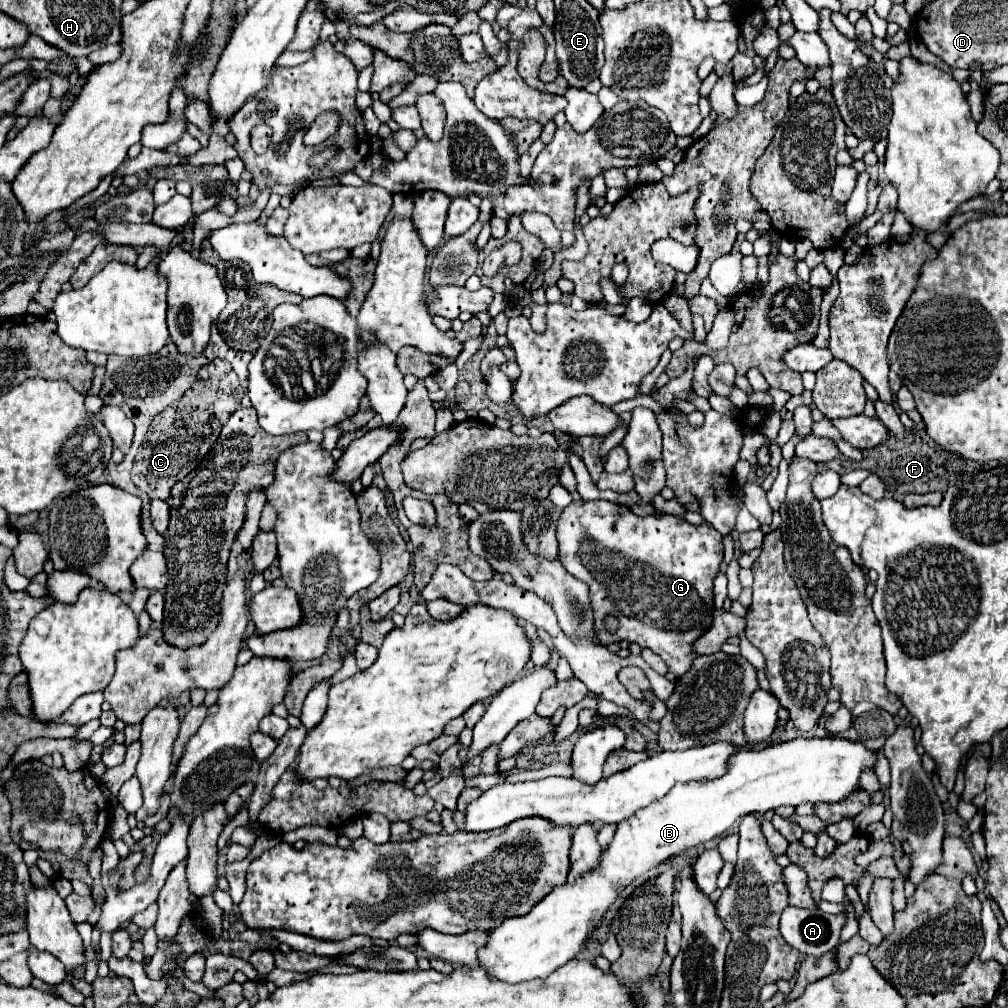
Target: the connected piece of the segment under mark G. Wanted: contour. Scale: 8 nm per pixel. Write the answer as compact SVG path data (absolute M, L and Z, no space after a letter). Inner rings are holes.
M572 501L558 519L558 543L560 543L560 561L566 571L576 579L582 579L590 585L592 607L596 611L596 629L604 637L604 645L618 643L628 639L630 643L638 643L640 647L650 647L658 653L670 667L676 677L682 677L696 653L692 651L692 643L712 625L714 619L714 577L720 571L720 563L724 557L722 535L702 523L690 525L674 515L646 515L638 517L628 507L610 503L610 501ZM612 615L618 619L618 631L610 633L604 627L604 619Z

